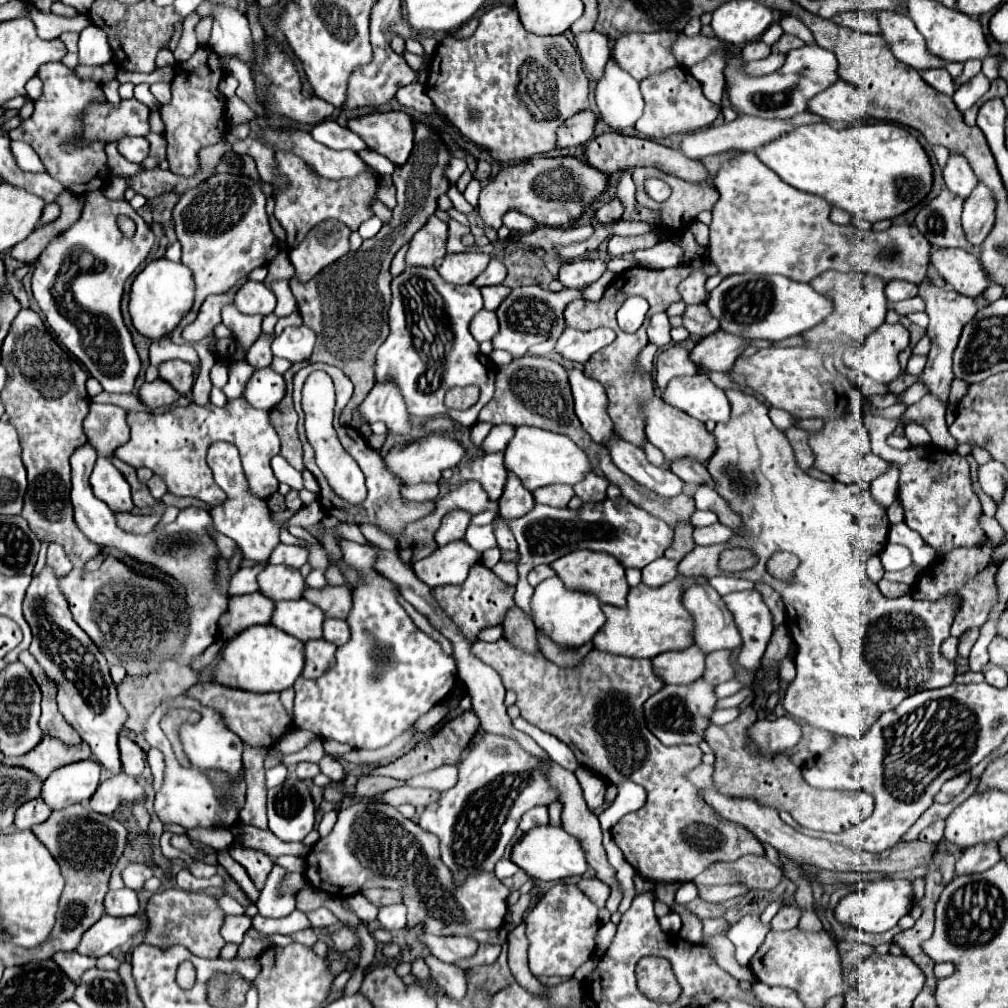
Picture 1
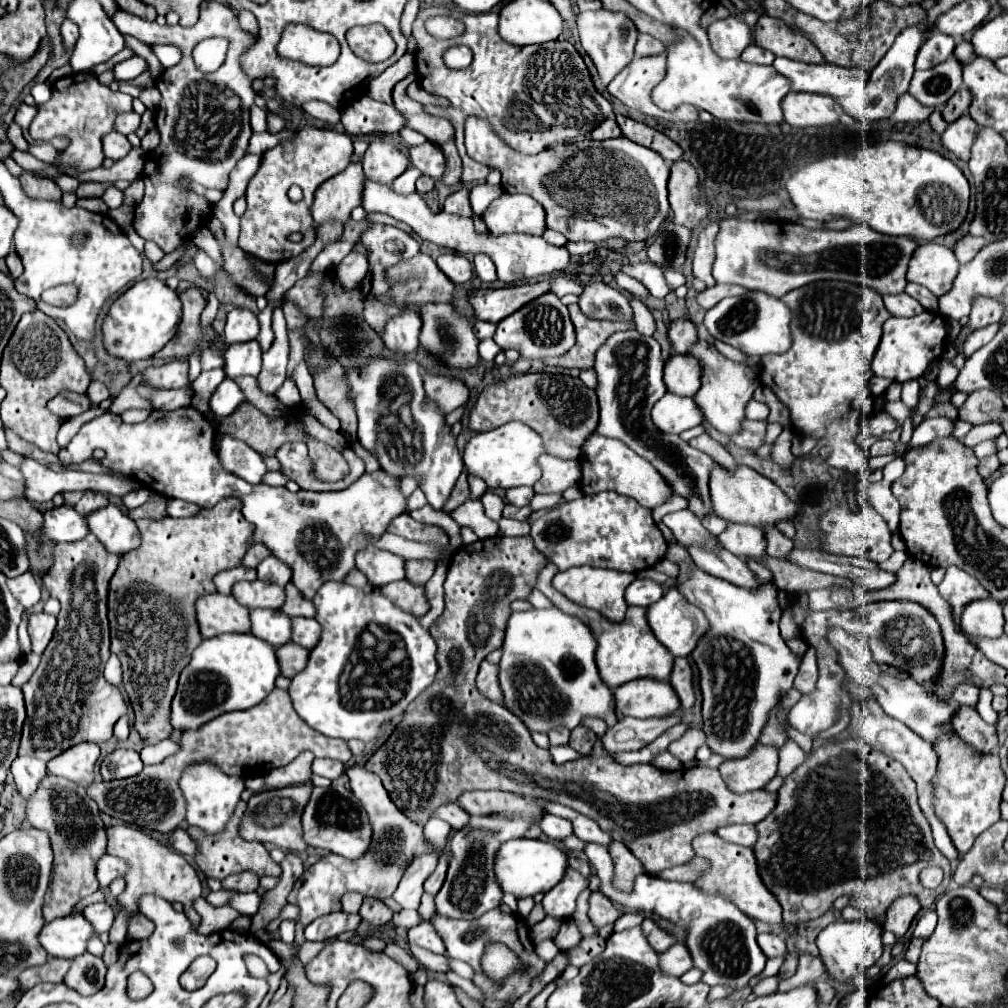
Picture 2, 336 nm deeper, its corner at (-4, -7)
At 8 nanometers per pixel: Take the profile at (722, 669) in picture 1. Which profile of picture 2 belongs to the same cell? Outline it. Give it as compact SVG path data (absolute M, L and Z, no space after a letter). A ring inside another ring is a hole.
M675 658L669 684L673 684L677 698L681 702L681 708L683 710L691 708L695 702L695 692L693 692L693 680L691 680L691 666L687 658Z

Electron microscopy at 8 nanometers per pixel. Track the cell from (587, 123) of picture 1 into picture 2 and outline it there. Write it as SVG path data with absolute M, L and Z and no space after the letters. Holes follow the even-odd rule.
M607 118L601 126L597 126L593 130L593 140L605 140L605 138L619 138L621 136L621 128L617 128L615 118Z

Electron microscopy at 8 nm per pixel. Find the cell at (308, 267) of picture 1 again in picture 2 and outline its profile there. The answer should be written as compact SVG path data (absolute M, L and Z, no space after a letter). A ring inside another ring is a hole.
M351 162L343 172L323 182L315 192L313 218L315 222L339 220L347 222L355 206L361 206L361 188L365 186L365 174L361 162Z

